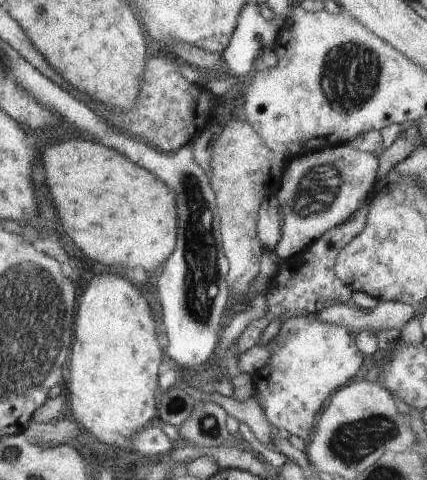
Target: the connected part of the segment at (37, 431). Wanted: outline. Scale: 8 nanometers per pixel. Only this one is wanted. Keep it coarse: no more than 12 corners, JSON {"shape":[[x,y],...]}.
{"shape":[[74,420],[30,421],[28,442],[66,444],[83,429]]}

